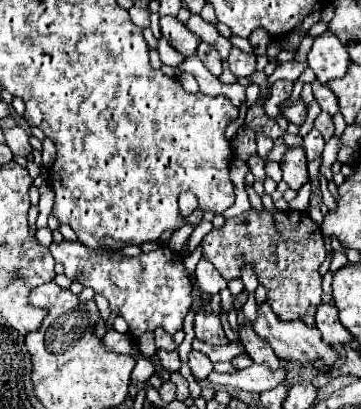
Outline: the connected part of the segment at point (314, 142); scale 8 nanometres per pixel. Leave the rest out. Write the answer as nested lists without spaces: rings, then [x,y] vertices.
[[[311,129],[311,131],[303,137],[303,149],[305,149],[309,161],[321,157],[323,147],[325,147],[325,139],[317,133],[317,129]]]

